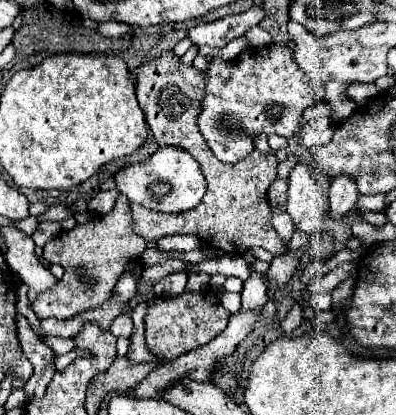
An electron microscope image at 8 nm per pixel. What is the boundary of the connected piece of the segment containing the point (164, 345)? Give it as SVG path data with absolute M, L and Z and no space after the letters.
M200 289L196 293L184 291L176 297L154 297L150 299L148 313L144 317L146 325L146 343L154 355L160 359L176 359L178 355L184 355L192 349L198 349L206 345L210 339L220 335L228 323L230 313L222 307L218 295L214 289Z

